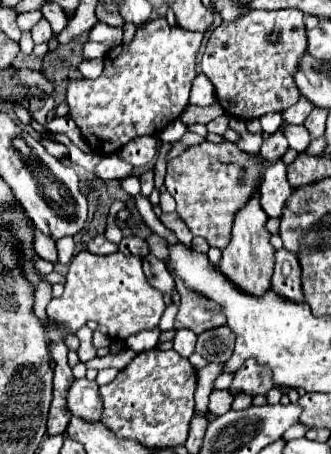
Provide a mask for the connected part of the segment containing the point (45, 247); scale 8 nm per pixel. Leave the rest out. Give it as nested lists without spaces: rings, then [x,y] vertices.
[[[36,231],[34,249],[36,249],[36,253],[38,253],[40,259],[50,261],[50,263],[56,263],[56,241],[50,239],[48,235],[42,235],[40,231]]]

